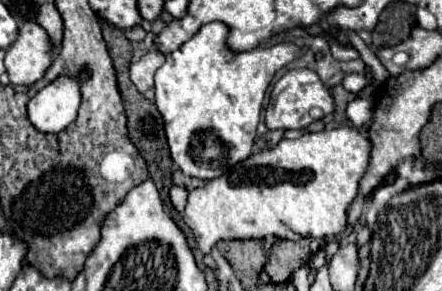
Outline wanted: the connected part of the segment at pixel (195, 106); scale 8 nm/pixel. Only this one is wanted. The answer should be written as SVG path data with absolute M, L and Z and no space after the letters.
M224 23L204 25L188 43L166 55L166 63L154 77L156 107L164 119L172 161L188 177L216 179L250 157L264 93L274 73L304 53L290 43L232 53L226 47L226 37L228 27Z

